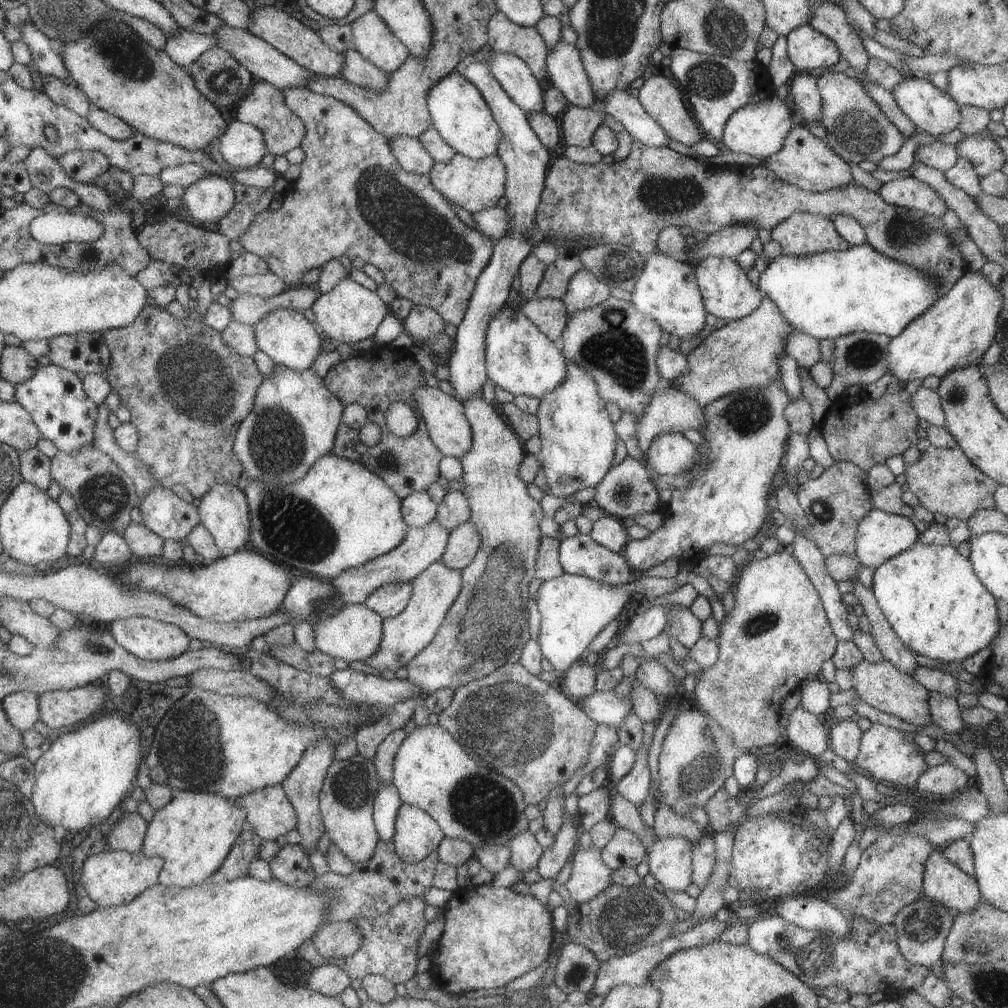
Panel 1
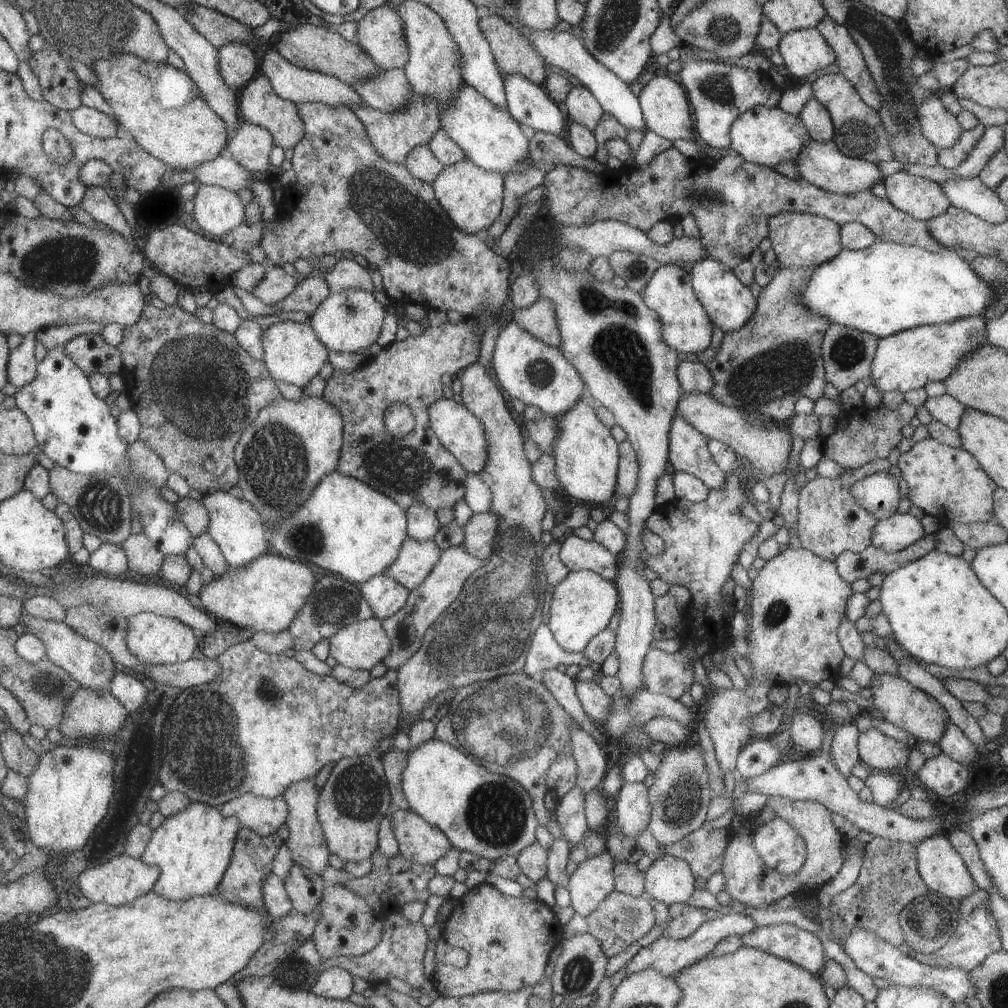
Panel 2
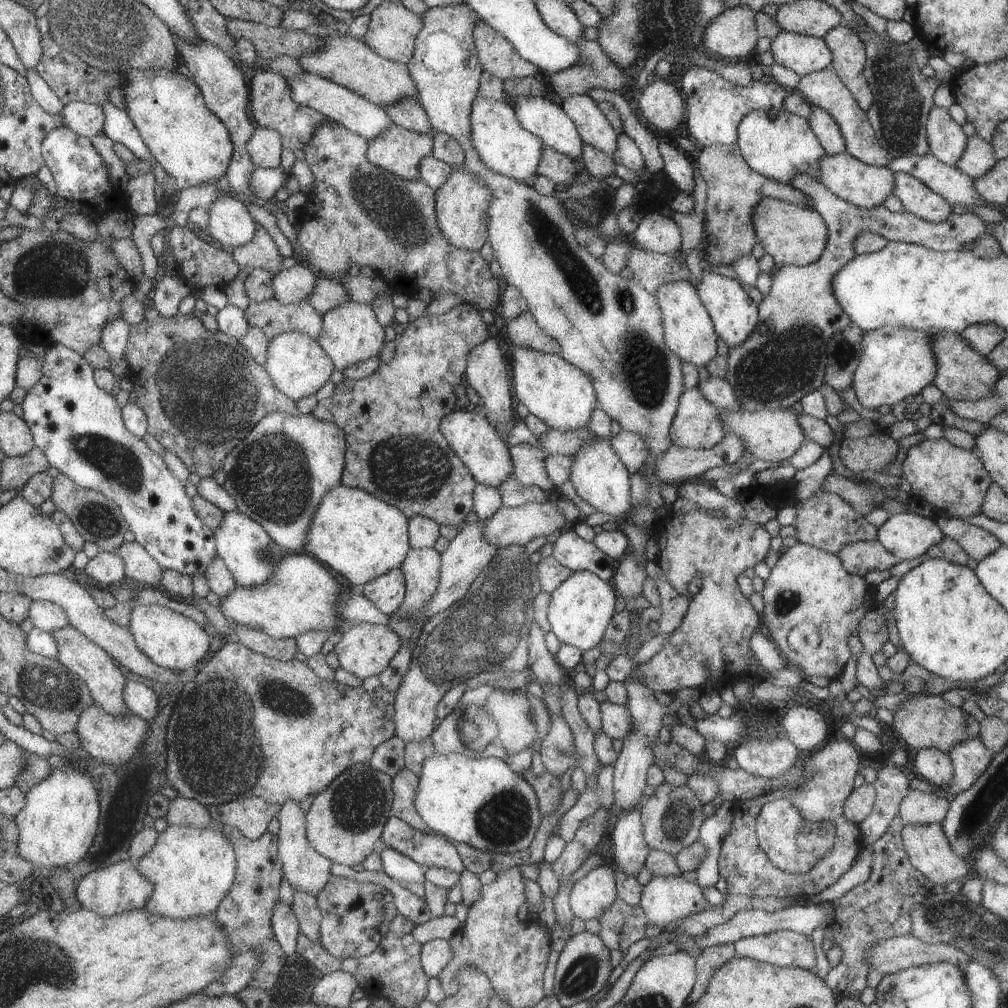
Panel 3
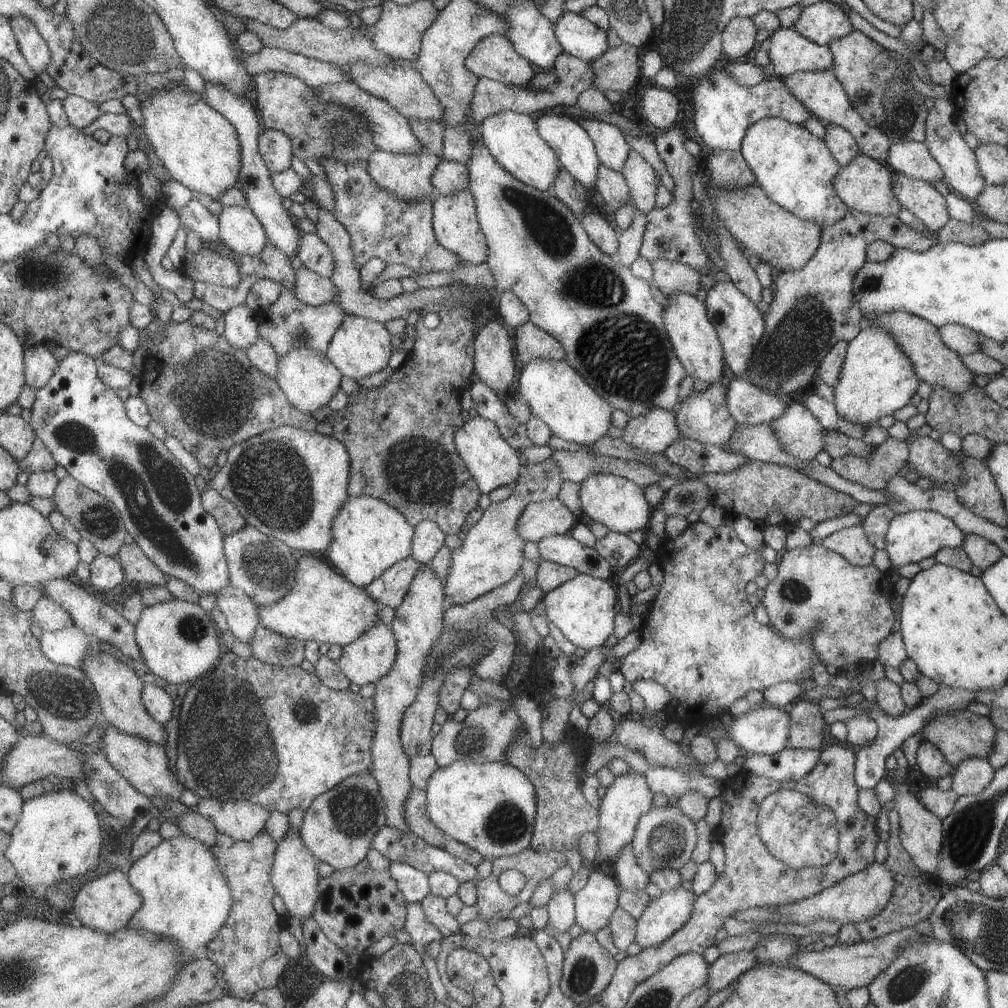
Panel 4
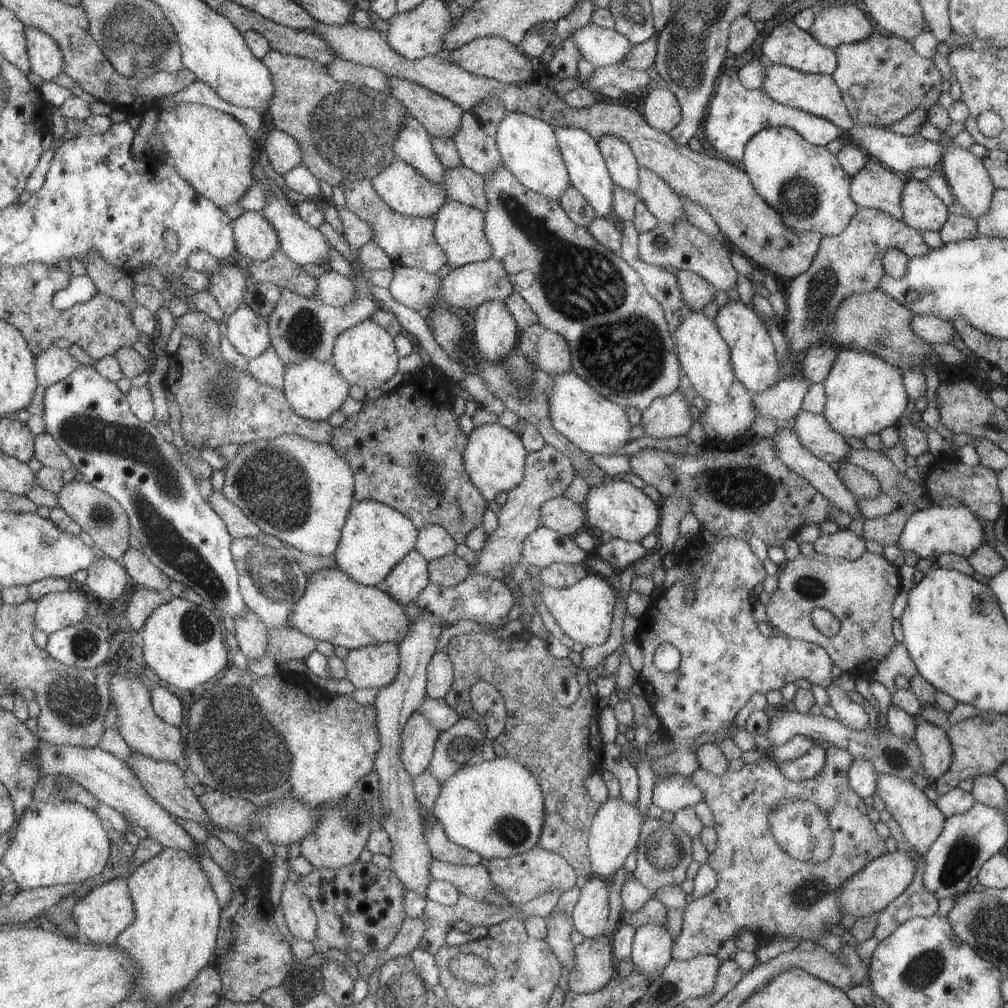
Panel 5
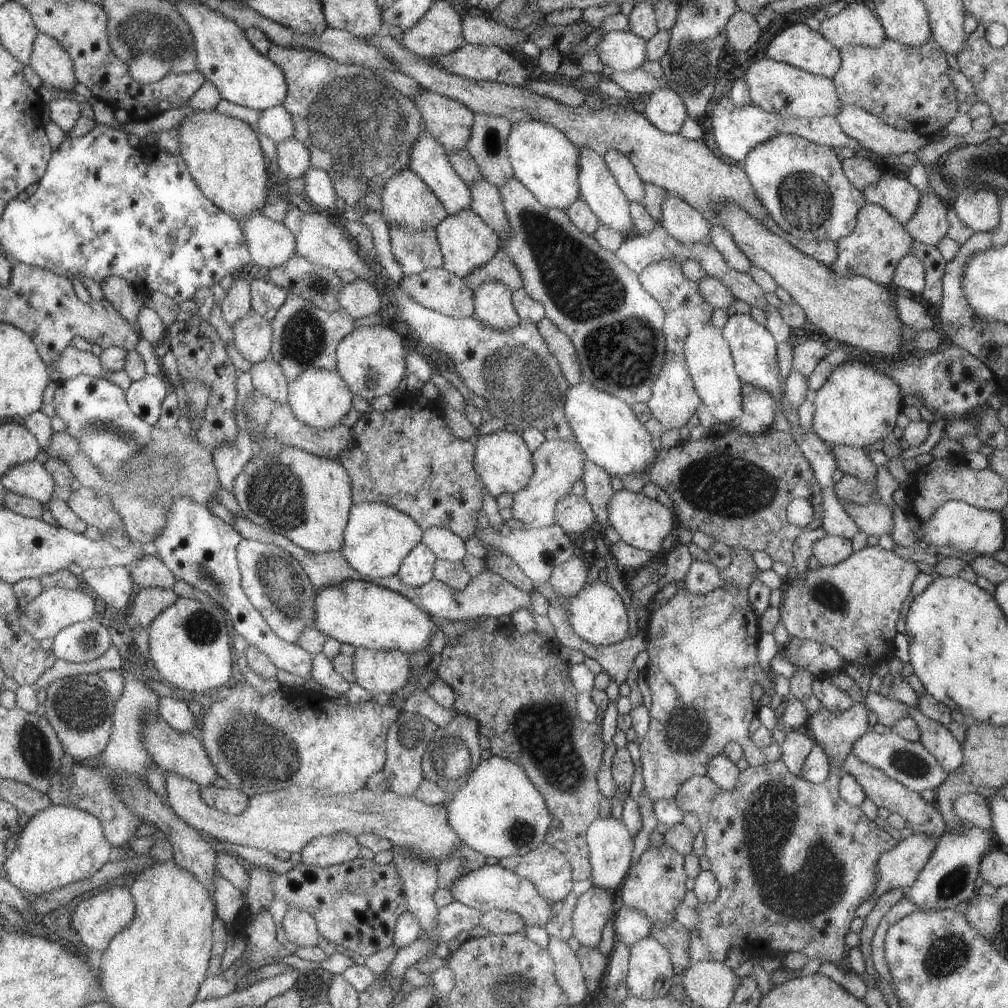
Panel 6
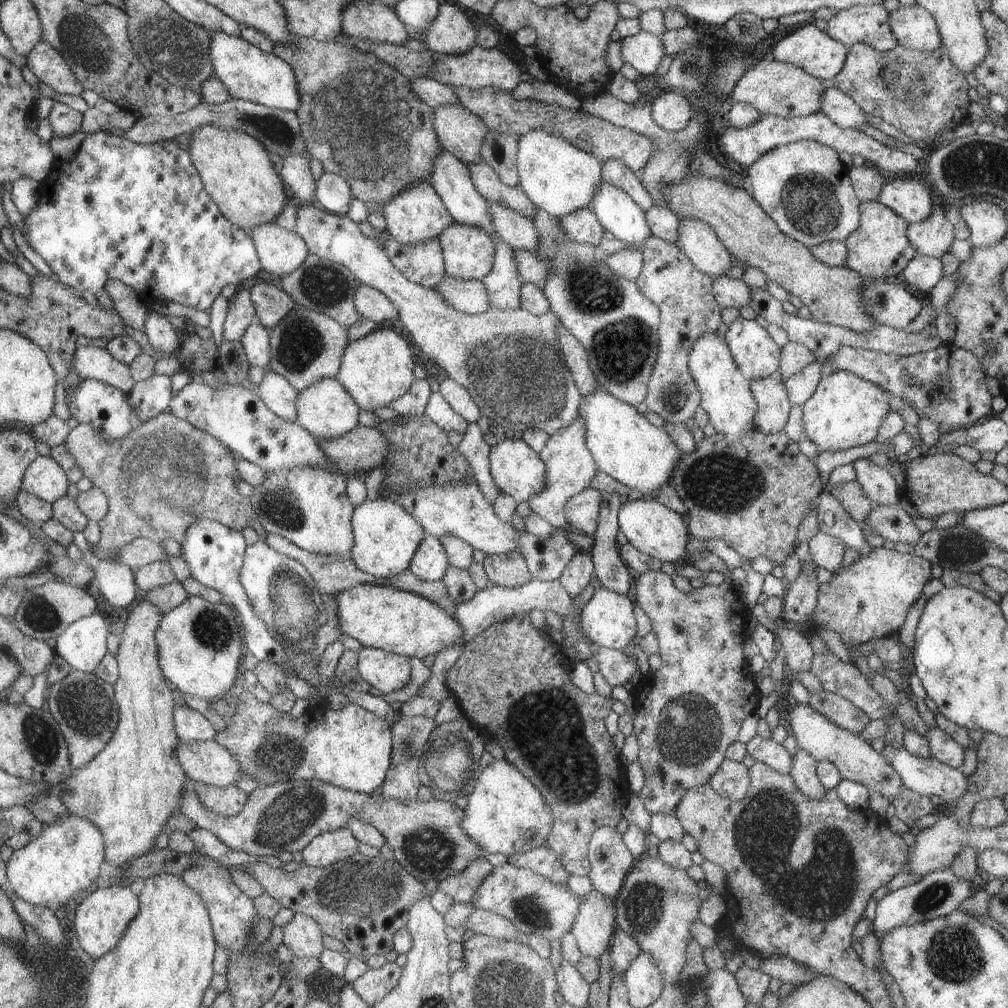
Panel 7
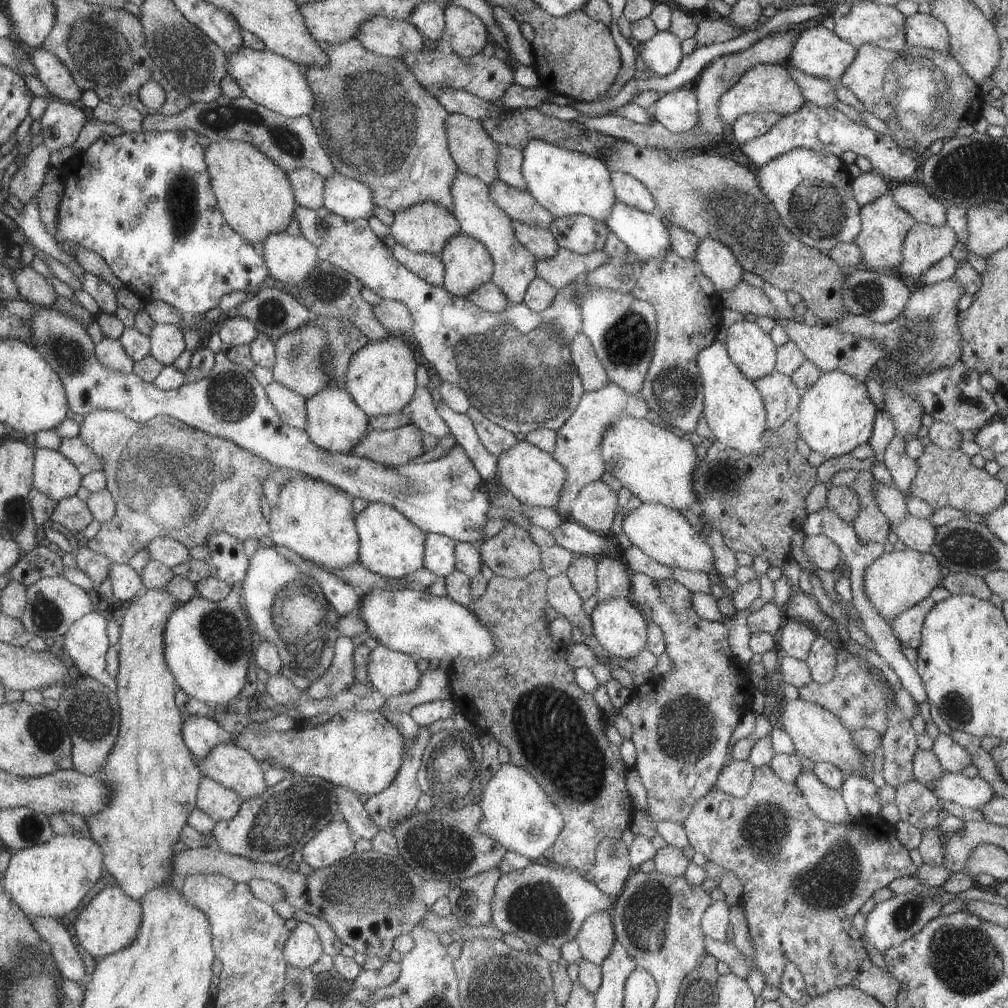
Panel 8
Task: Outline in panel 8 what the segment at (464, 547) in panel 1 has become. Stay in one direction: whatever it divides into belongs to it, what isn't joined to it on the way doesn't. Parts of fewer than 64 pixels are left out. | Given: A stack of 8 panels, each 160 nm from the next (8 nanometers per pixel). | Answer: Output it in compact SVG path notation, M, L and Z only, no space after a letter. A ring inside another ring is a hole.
M598 479L579 490L568 509L568 518L591 532L610 535L617 506L616 492Z

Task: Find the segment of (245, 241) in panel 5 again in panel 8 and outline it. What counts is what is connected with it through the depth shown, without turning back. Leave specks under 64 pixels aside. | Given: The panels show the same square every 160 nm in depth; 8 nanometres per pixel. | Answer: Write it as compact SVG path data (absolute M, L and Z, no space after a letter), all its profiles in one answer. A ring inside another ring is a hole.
M286 232L271 234L263 240L261 248L270 276L282 282L289 291L305 284L319 264L315 246L302 235L293 237Z

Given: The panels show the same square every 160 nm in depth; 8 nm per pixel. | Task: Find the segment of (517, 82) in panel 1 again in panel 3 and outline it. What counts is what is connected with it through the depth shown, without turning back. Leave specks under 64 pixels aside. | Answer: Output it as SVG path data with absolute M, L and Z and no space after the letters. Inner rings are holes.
M526 91L516 95L512 111L517 117L518 123L542 141L542 144L554 148L557 152L564 154L580 164L582 151L582 140L579 138L575 125L571 119L562 111L562 107L547 98L530 96Z

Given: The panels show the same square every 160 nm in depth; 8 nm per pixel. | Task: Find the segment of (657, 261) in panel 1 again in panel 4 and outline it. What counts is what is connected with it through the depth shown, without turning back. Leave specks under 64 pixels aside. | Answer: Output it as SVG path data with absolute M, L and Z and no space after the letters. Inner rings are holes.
M677 292L673 296L667 296L667 306L662 310L662 316L667 339L671 342L676 360L685 375L693 380L705 382L707 386L719 383L723 374L723 350L714 326L707 319L704 302L691 294Z

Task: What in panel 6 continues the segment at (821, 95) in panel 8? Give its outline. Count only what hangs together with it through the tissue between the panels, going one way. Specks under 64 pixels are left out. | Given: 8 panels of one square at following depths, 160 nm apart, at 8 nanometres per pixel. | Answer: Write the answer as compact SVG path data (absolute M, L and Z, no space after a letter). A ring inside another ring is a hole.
M841 102L837 110L839 112L835 120L841 131L852 140L857 140L865 153L873 153L879 158L898 157L906 152L917 152L926 144L930 144L927 137L919 136L915 132L895 130L859 106Z

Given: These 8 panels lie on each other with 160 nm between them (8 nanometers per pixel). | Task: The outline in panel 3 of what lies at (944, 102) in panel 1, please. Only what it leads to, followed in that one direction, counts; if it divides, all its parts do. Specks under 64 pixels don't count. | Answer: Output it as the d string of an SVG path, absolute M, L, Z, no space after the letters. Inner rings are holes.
M935 107L928 112L926 120L926 139L930 154L942 163L954 166L963 154L966 136L945 107Z

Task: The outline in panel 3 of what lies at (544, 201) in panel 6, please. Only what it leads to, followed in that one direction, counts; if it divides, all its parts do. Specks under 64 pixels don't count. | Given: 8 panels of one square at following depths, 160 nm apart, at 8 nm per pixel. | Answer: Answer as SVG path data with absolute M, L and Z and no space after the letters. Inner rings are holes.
M477 94L471 103L469 113L470 139L479 160L497 174L523 182L537 177L536 168L542 151L542 141L528 130L525 130L512 111L507 101L494 101Z

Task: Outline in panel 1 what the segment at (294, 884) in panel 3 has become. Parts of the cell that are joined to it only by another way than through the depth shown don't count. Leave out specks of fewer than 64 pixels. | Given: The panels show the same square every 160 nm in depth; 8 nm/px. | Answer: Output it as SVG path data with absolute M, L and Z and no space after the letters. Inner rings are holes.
M317 740L315 744L311 744L311 748L307 748L303 752L303 756L299 758L299 762L295 764L295 768L287 774L287 778L280 784L281 789L291 807L297 816L295 829L301 836L301 841L298 843L302 851L307 855L315 846L318 839L324 833L322 817L318 810L319 792L326 776L327 768L334 762L334 748L329 740Z

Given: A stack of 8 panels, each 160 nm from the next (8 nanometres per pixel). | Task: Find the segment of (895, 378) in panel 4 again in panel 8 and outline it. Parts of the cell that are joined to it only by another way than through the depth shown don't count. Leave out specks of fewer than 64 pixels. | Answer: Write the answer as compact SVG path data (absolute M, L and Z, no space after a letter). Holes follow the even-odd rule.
M839 370L821 373L819 379L801 392L795 415L798 438L823 458L839 458L854 448L868 443L873 429L876 408L869 398L864 382L853 379Z

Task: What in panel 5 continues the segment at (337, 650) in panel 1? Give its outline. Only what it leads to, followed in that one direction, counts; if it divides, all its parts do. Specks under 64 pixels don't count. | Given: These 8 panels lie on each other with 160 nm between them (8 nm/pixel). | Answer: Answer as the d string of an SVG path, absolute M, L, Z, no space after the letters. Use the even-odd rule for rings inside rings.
M391 642L349 650L343 660L346 680L355 689L375 690L395 680L399 662L397 646Z

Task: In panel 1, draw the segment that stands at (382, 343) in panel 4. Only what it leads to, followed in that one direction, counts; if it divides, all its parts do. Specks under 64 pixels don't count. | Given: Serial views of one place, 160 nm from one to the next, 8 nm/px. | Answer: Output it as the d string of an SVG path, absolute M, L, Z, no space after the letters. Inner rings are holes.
M349 277L339 280L330 292L320 294L313 302L311 310L315 314L314 326L334 345L353 344L373 336L381 320L389 313L389 308L383 304L376 292L367 290L362 284L353 282Z

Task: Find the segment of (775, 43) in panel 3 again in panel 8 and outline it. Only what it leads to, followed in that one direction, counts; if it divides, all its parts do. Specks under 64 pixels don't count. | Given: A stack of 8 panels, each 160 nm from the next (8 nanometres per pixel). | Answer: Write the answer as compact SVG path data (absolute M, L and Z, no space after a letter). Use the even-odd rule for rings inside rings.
M818 24L814 25L813 28L807 28L807 30L801 31L799 36L796 36L785 64L808 76L836 82L841 78L843 72L851 66L851 62L857 56L856 52L857 50L851 44L835 36L832 31L823 28L822 24Z

